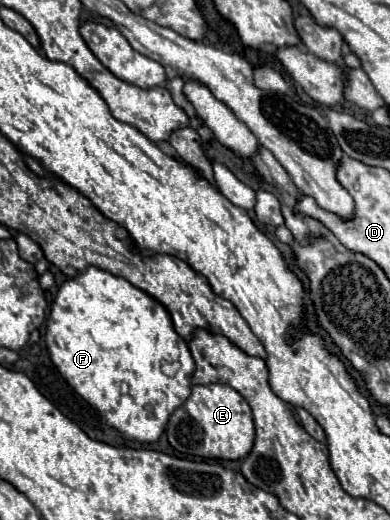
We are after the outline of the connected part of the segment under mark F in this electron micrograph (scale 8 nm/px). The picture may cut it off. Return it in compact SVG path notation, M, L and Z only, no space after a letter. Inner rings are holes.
M89 266L83 274L67 280L61 286L47 318L45 344L53 364L69 382L69 386L93 408L97 408L105 416L109 426L131 440L159 440L173 410L179 408L191 394L191 374L195 370L195 362L191 358L187 342L175 332L167 308L147 292L135 288L125 278L113 276L97 266ZM161 360L177 360L181 368L175 376L165 376L159 366Z

